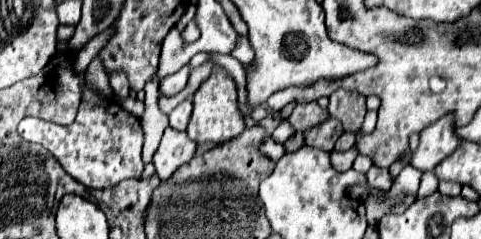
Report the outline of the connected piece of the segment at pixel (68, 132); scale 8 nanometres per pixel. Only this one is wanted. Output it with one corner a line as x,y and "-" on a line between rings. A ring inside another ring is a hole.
87,87
83,91
77,119
71,125
60,127
40,118
26,117
20,122
18,132
25,141
38,143
49,149
69,175
91,189
111,189
123,179
141,177
145,167
141,159
143,133
139,119
127,113
113,99
101,99

